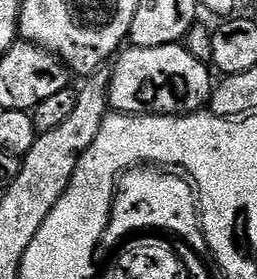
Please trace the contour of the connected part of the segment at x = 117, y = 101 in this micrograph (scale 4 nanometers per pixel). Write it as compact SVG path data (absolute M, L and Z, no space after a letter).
M181 43L163 47L130 44L116 54L111 68L109 107L114 113L184 117L187 113L202 112L215 88L215 77L210 66Z

